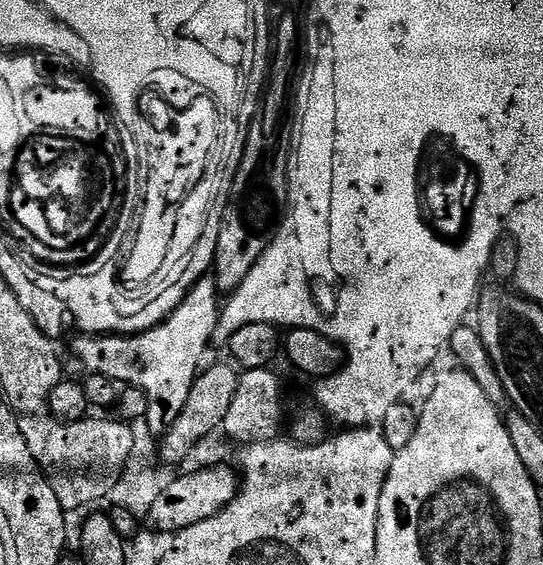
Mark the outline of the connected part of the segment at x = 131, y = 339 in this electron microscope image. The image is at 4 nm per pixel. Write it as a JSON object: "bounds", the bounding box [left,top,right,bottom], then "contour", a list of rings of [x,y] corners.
{"bounds":[72,276,221,436],"contour":[[[203,276],[168,319],[154,328],[127,336],[76,336],[72,350],[85,366],[85,371],[105,374],[113,383],[146,392],[150,432],[154,436],[163,436],[174,420],[178,420],[190,396],[190,388],[201,369],[200,361],[210,350],[211,334],[218,324],[221,307],[215,277]]]}

